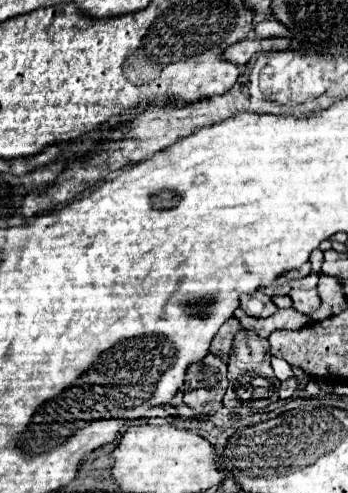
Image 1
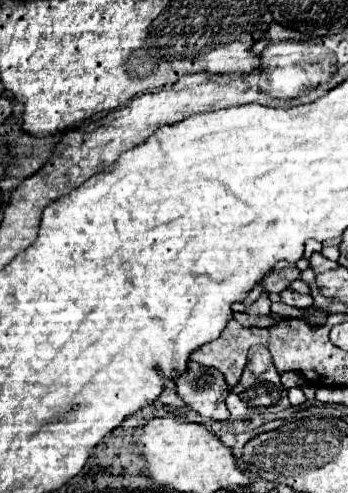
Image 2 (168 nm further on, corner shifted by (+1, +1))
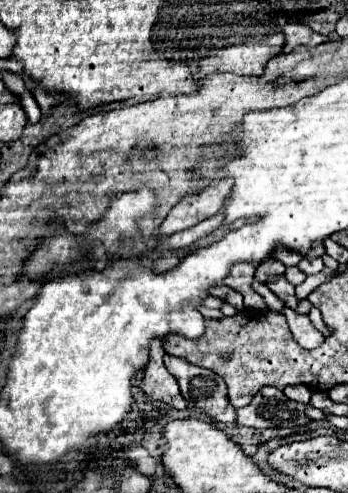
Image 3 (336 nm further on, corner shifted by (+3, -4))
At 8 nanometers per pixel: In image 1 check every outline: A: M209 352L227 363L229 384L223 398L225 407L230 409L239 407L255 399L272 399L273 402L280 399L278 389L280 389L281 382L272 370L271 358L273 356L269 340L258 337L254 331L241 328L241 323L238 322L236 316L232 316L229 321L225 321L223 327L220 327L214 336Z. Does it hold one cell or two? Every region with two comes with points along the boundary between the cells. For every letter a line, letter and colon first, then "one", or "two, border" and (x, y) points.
A: two, border (241, 328), (232, 339), (232, 348), (227, 364)

